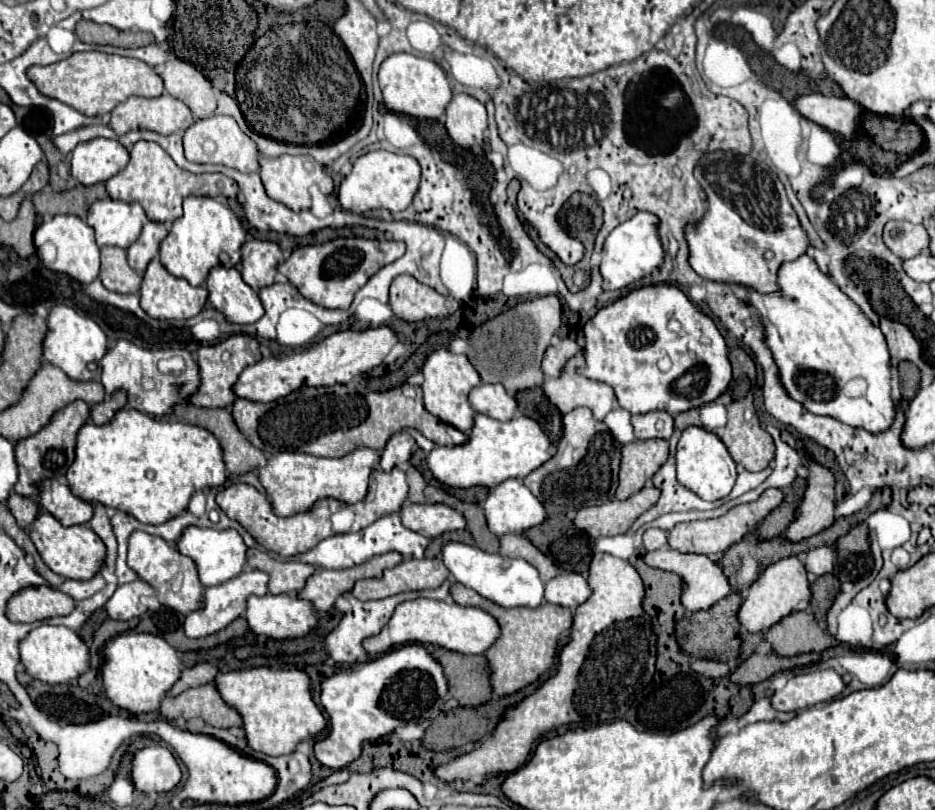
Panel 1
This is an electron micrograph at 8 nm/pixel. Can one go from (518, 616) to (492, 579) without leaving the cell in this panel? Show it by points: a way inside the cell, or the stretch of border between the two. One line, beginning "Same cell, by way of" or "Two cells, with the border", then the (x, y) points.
Two cells, with the border (455, 581), (469, 589), (473, 589), (481, 597), (485, 597), (485, 599), (501, 605), (501, 607), (513, 608), (523, 606), (537, 608), (544, 600)

